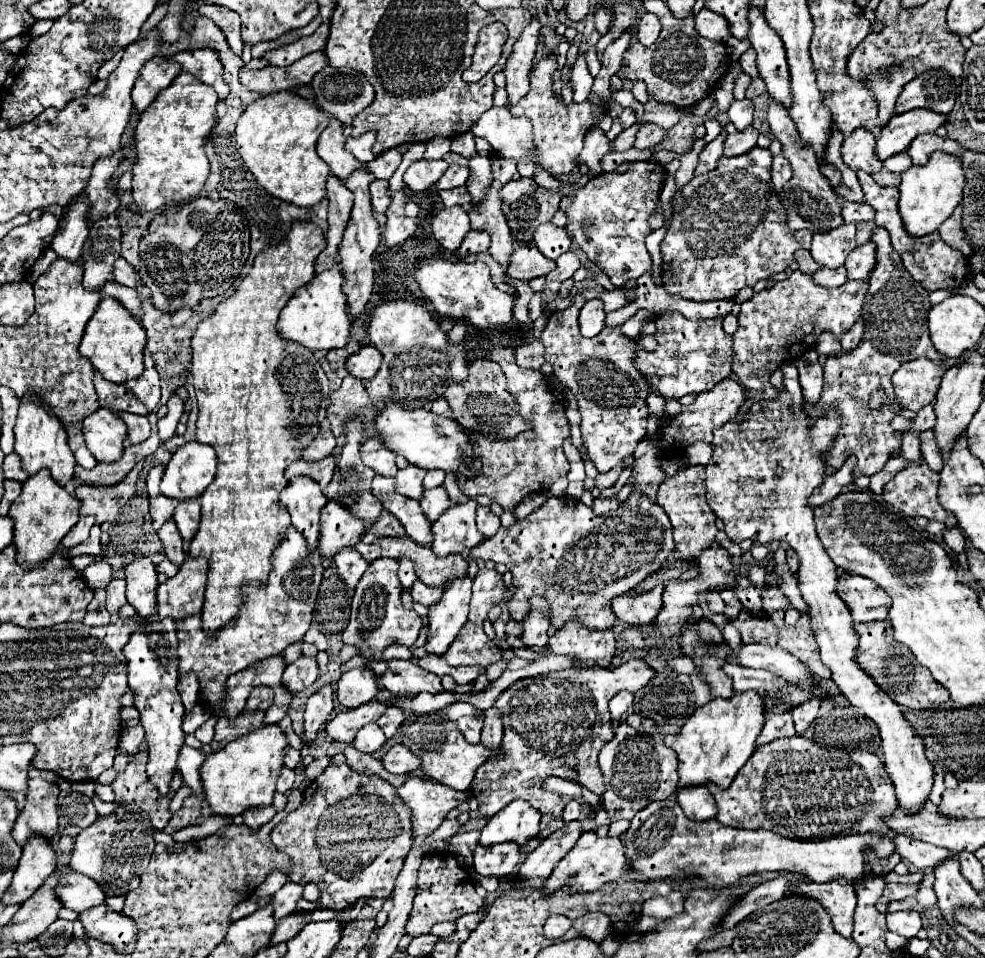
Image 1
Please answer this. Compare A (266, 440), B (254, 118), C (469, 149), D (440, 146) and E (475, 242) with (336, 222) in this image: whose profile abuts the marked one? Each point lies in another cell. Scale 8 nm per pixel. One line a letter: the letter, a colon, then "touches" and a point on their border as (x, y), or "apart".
A: touches (324, 249)
B: touches (325, 184)
C: apart
D: apart
E: apart

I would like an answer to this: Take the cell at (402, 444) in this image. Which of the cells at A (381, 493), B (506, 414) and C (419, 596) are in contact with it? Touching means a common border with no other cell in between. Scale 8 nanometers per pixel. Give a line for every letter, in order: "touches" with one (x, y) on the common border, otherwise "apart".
A: apart
B: touches (458, 423)
C: apart

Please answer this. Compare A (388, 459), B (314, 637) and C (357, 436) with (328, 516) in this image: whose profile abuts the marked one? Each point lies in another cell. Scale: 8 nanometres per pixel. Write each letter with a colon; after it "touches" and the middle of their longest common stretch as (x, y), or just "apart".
A: apart
B: apart
C: touches (349, 511)

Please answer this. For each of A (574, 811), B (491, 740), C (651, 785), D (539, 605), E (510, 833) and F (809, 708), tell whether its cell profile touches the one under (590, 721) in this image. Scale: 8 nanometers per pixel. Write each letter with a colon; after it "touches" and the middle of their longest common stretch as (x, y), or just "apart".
A: touches (562, 809)
B: touches (502, 722)
C: touches (598, 761)
D: apart
E: touches (529, 803)
F: apart

